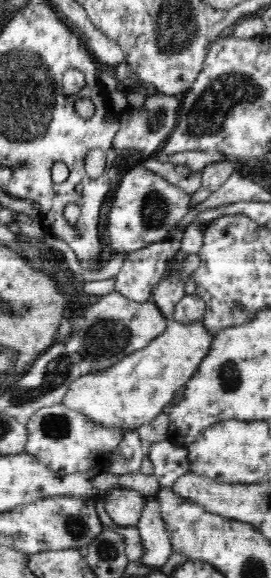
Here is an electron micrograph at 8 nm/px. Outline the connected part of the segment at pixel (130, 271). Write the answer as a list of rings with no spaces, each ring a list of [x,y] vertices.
[[[175,238],[133,252],[113,278],[114,291],[131,301],[149,301],[154,286],[163,278],[165,265],[171,262],[179,250],[180,241]]]

